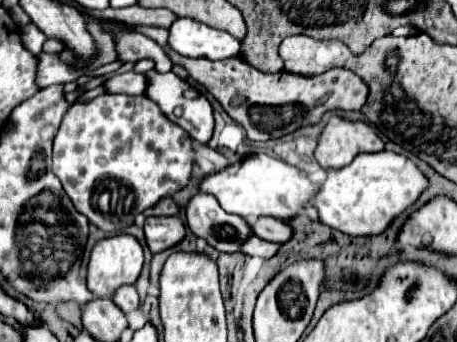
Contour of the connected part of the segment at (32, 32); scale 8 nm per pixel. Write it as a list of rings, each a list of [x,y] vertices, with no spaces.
[[[27,24],[27,26],[21,28],[21,40],[23,40],[23,46],[25,46],[31,54],[39,56],[39,54],[43,52],[43,44],[45,44],[47,36],[45,36],[35,24]]]

